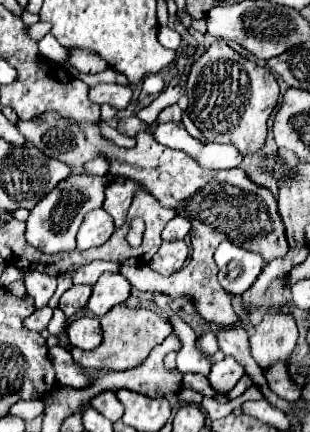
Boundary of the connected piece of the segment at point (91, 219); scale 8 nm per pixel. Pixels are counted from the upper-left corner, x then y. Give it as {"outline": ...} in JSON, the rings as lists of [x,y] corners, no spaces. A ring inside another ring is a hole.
{"outline":[[[104,208],[90,210],[78,230],[78,250],[100,246],[106,240],[110,240],[114,232],[116,232],[116,226]]]}

